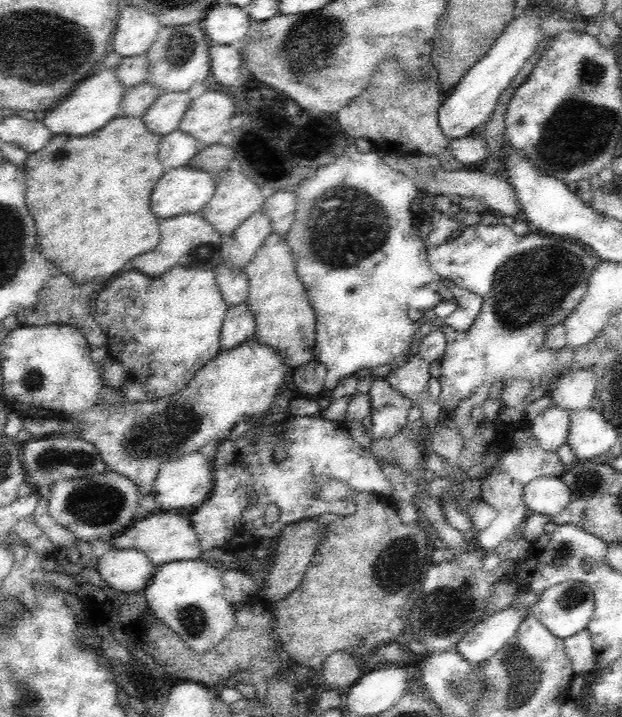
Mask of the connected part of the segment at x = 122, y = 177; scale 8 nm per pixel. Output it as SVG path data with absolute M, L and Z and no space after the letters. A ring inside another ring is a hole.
M120 116L114 118L104 130L100 130L98 134L88 134L86 138L72 138L69 134L58 134L52 137L48 144L44 145L42 150L29 153L26 157L26 164L23 164L25 170L25 179L27 180L26 204L30 214L34 216L36 222L36 234L38 234L38 246L40 246L40 254L55 264L59 272L67 274L76 285L88 285L88 282L101 281L106 282L116 274L129 268L130 261L134 256L140 256L144 252L154 250L159 243L159 222L158 218L150 212L148 208L148 194L152 192L156 180L162 176L162 166L156 160L156 152L159 149L159 142L162 136L160 134L152 134L148 132L142 118L132 116Z

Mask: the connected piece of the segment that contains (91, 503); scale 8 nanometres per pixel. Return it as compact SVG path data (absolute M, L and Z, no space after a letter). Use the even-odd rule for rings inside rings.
M106 470L89 477L58 479L50 486L48 513L56 523L72 531L76 539L111 540L112 536L132 524L140 497L136 483L128 477Z

